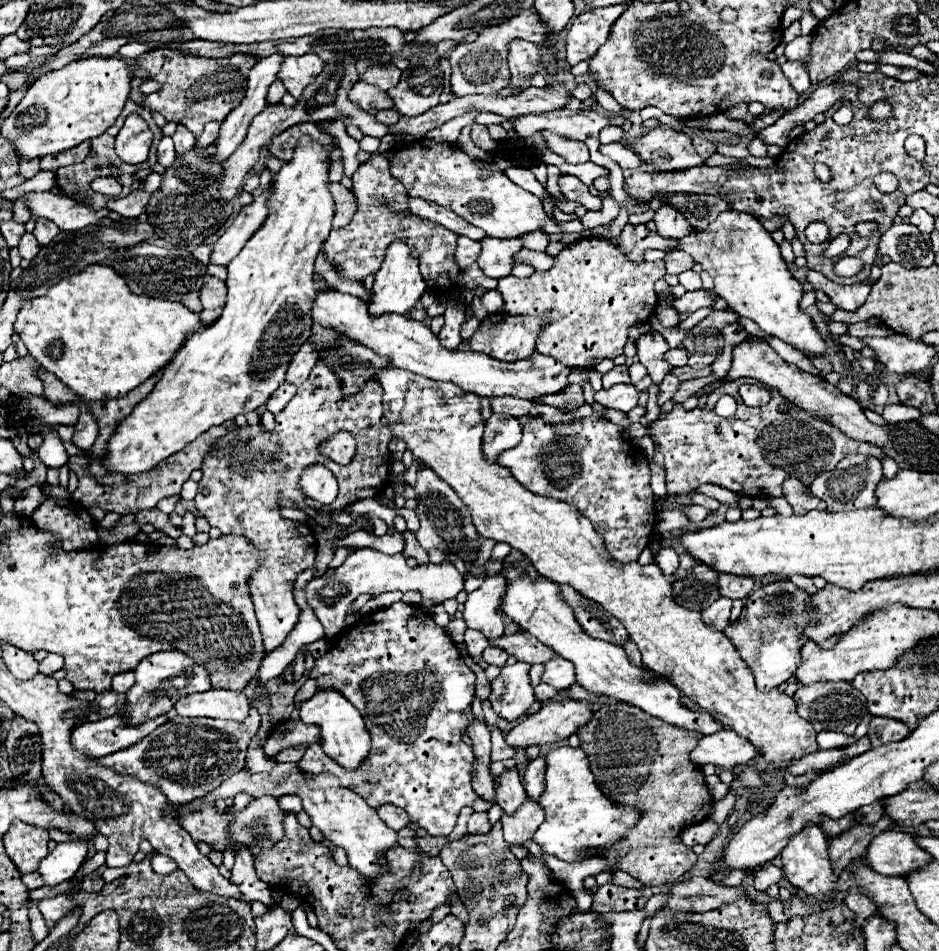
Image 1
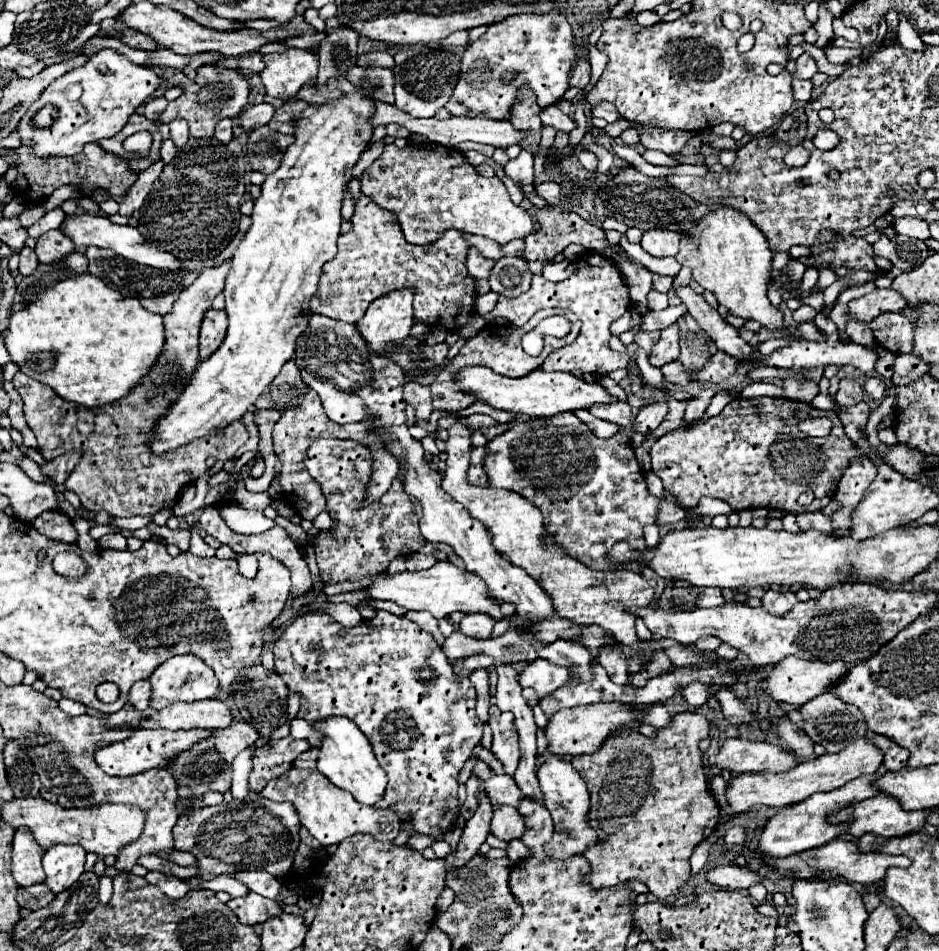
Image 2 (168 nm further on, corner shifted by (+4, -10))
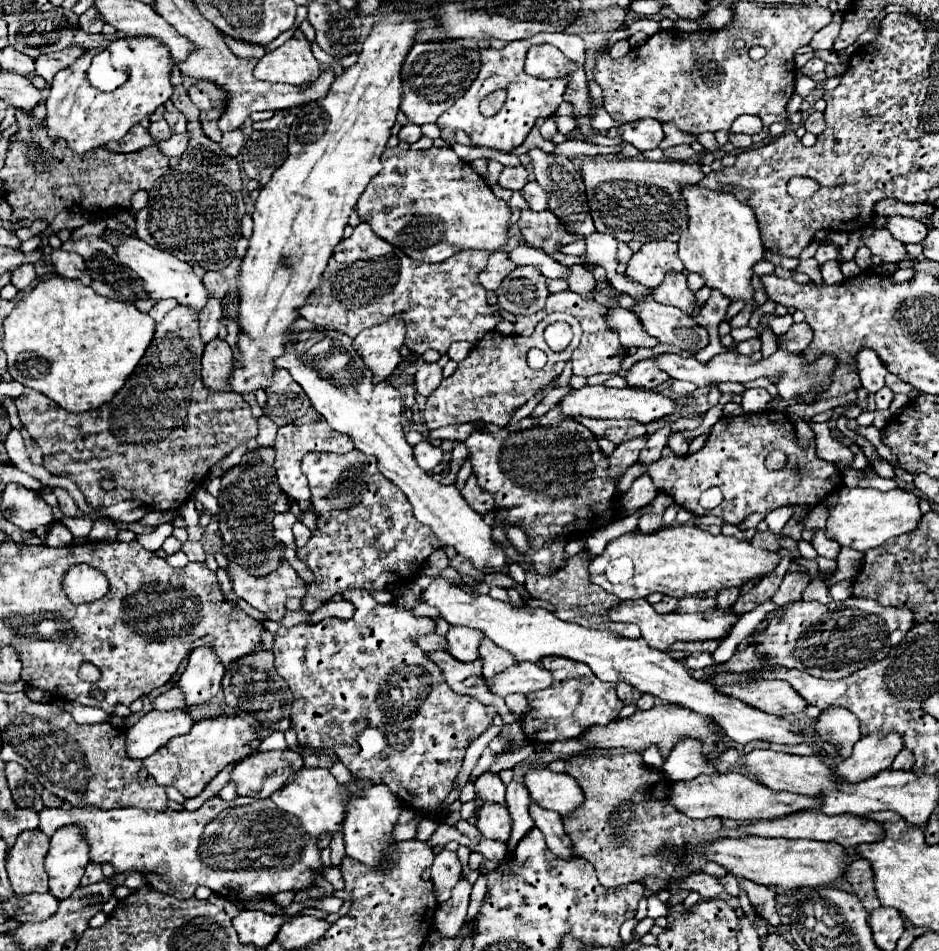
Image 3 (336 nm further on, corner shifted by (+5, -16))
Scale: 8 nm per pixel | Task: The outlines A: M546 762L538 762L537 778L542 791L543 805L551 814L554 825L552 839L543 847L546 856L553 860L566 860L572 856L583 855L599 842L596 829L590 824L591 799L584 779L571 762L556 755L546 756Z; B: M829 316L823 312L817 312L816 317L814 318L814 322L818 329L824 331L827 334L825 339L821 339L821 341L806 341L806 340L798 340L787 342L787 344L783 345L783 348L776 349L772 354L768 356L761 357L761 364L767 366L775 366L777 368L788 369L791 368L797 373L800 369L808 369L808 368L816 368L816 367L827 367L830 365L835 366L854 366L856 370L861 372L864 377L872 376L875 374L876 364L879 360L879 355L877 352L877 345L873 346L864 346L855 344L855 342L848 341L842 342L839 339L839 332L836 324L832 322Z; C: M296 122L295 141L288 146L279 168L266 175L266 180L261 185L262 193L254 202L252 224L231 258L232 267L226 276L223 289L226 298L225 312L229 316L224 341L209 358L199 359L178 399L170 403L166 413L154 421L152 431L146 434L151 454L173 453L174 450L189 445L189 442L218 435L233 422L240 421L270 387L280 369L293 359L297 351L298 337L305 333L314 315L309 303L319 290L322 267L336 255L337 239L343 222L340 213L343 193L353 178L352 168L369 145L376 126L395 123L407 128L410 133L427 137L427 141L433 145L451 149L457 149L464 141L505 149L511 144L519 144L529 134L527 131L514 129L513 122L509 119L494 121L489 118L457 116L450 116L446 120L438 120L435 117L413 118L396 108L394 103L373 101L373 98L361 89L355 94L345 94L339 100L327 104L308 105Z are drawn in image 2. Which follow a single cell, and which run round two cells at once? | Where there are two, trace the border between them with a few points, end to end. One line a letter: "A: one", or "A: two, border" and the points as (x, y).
A: one
B: one
C: two, border (374, 101), (374, 110), (368, 119), (373, 128)

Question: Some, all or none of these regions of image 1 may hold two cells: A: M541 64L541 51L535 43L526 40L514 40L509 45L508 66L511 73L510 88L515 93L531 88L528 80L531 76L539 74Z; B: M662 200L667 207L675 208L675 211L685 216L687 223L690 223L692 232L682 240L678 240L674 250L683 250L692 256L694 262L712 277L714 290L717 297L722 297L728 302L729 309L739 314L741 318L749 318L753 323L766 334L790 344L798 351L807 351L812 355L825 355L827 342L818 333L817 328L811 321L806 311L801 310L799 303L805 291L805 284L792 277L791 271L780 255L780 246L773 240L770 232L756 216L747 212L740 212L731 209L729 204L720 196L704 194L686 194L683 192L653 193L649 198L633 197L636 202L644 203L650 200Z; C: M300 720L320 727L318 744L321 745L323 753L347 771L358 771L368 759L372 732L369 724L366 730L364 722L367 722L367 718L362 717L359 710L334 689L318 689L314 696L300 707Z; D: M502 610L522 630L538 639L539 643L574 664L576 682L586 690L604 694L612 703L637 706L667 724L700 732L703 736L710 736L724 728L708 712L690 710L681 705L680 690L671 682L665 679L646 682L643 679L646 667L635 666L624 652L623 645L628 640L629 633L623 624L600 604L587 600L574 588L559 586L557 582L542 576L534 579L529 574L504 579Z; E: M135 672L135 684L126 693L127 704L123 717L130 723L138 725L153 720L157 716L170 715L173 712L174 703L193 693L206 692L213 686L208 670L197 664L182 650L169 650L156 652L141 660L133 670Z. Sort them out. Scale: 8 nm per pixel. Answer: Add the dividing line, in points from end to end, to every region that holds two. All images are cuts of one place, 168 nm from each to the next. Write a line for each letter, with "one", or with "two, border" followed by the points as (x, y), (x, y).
A: one
B: two, border (731, 209), (722, 211), (705, 227), (693, 230)
C: one
D: two, border (560, 586), (564, 600), (587, 633), (622, 647)
E: one

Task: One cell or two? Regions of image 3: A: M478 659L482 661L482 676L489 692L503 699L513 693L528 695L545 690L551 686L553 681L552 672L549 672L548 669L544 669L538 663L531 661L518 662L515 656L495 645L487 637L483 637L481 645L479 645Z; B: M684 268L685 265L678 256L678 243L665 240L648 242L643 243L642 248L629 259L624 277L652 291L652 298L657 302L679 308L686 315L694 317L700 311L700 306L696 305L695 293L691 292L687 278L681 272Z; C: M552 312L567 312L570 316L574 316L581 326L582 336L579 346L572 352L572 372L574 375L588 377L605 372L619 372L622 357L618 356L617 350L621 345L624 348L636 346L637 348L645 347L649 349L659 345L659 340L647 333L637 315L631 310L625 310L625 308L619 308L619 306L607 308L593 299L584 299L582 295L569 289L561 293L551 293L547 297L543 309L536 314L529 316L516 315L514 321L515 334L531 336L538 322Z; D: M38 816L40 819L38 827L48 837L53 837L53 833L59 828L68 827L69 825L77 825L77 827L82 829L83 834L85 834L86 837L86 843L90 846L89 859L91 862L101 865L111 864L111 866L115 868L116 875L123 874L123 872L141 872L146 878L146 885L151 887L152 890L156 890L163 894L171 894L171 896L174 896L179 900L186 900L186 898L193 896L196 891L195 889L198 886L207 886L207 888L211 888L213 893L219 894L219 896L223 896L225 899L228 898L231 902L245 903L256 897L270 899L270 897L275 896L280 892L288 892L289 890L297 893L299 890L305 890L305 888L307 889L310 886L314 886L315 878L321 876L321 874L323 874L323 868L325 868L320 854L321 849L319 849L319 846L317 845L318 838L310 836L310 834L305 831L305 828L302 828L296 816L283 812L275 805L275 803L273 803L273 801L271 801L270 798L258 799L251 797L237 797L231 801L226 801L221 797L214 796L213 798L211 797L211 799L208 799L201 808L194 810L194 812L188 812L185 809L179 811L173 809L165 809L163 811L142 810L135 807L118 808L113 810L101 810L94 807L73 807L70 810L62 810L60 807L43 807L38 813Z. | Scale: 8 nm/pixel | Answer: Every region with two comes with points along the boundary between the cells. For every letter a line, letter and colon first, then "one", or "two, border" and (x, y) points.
A: two, border (517, 663), (506, 667), (490, 679), (484, 680)
B: two, border (680, 272), (670, 270), (651, 290)
C: two, border (607, 308), (605, 311), (605, 322), (617, 334), (621, 344)
D: one

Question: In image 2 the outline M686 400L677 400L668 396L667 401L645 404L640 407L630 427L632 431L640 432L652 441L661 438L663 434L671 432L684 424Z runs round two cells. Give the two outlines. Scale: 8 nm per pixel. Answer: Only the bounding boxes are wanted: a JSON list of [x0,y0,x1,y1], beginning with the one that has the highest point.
[[646,396,687,441],[630,401,668,436]]

